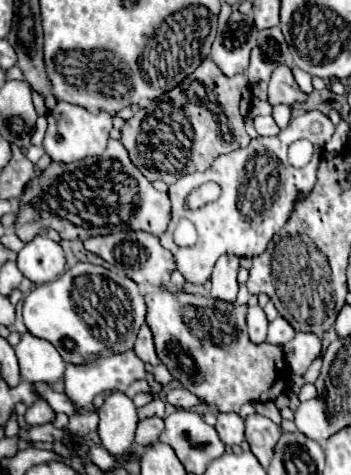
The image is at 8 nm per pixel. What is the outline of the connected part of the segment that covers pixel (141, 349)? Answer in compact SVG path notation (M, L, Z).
M143 323L143 327L139 329L139 335L135 339L135 345L133 345L133 351L137 353L137 357L143 361L143 363L151 363L151 365L159 365L159 359L157 359L157 353L155 353L155 345L153 345L153 335L151 335L151 329Z

